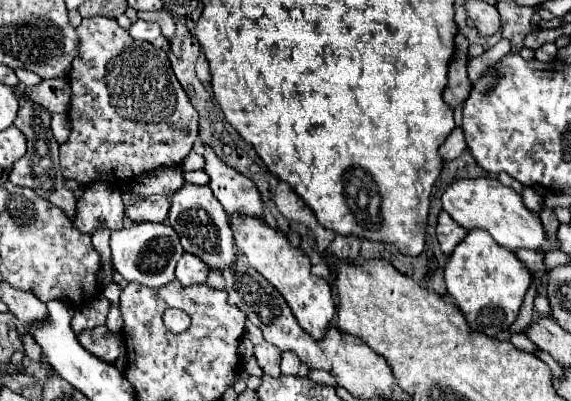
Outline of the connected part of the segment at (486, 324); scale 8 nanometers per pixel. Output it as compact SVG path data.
M480 229L468 231L466 239L458 243L446 265L444 279L448 293L454 297L456 305L466 315L470 327L490 337L496 337L498 333L510 329L510 325L520 313L524 295L532 283L528 267L516 257L516 253L506 251Z

